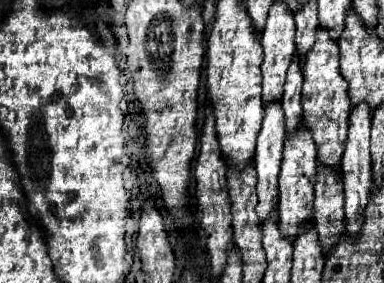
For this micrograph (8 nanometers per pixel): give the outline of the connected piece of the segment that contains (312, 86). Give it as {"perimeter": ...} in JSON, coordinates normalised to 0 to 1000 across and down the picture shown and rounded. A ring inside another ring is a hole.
{"perimeter":[[[831,102],[826,145],[815,173],[794,194],[794,237],[789,237],[789,428],[815,463],[815,491],[826,512],[826,569],[857,590],[883,590],[888,548],[898,527],[904,491],[904,435],[909,435],[909,392],[914,357],[904,329],[898,272],[883,244],[883,159],[857,131],[857,110]]]}

